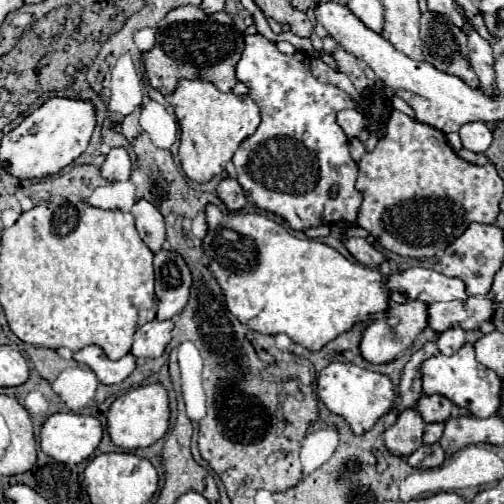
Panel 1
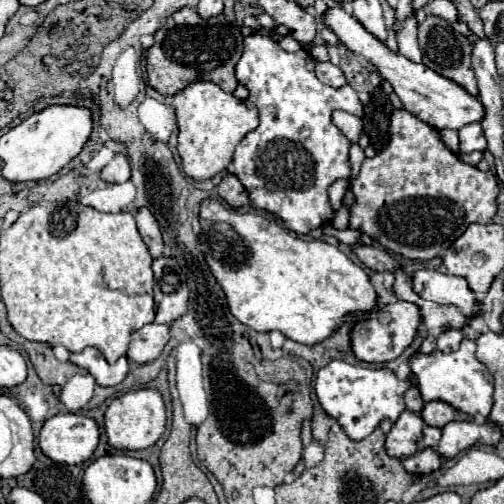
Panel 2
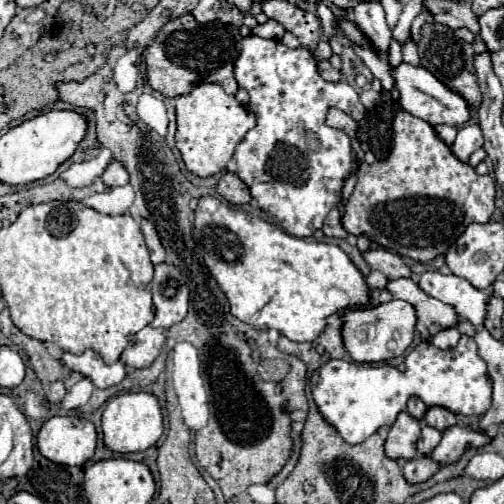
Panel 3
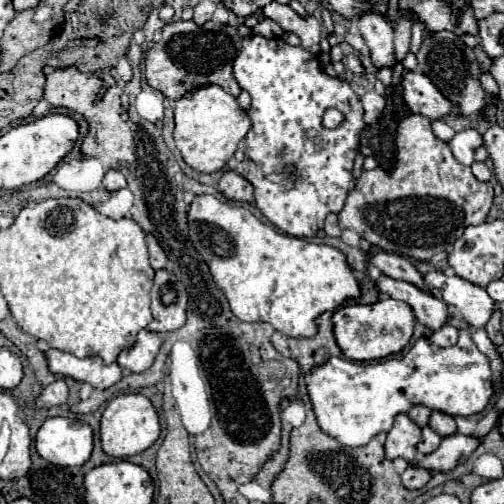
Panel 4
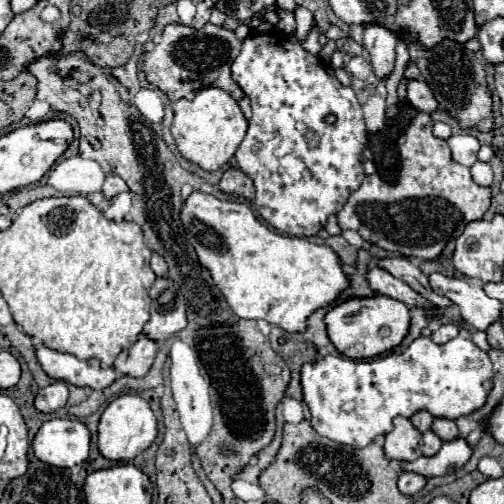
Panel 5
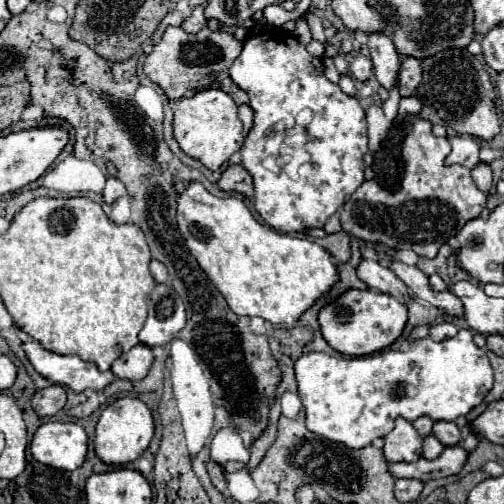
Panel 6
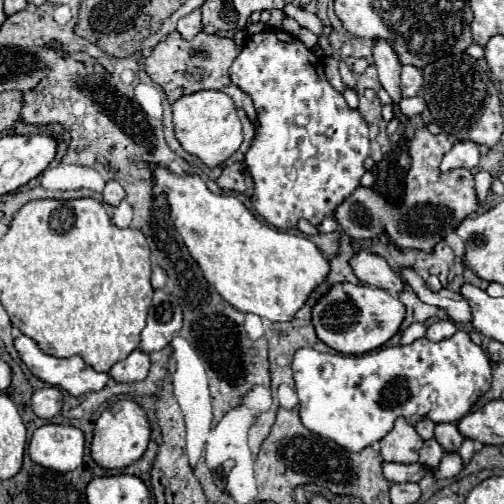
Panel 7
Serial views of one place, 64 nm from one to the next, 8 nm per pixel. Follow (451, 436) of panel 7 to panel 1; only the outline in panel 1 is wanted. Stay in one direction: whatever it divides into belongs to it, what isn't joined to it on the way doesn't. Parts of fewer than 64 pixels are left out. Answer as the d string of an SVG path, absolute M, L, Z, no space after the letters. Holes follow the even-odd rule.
M440 394L422 396L418 400L418 406L416 406L416 410L420 412L420 416L426 422L446 422L452 414L452 408L454 408L454 404Z

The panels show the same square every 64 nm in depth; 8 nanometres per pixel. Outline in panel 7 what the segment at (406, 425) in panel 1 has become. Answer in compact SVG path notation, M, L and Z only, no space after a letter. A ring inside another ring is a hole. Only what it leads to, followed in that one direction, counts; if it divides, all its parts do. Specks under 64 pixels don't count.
M404 418L396 420L394 428L380 440L380 454L386 462L398 464L414 464L418 462L422 438L416 434L414 426L408 424Z

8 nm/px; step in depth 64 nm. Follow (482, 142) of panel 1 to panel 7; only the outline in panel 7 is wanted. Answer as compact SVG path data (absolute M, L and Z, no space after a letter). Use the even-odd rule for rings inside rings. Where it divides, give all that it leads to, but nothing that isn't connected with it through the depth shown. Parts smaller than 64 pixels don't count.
M464 142L464 144L454 144L452 150L442 158L440 162L440 170L442 172L450 172L454 168L476 168L480 160L480 150L476 144L472 142Z

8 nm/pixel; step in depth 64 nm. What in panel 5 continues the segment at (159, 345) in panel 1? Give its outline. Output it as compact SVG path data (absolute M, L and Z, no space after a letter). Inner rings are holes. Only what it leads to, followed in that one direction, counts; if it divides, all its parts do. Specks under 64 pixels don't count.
M140 334L138 342L132 348L120 352L120 356L114 362L114 370L124 376L142 378L148 374L148 370L154 362L154 356L156 356L156 342L148 340L144 334Z

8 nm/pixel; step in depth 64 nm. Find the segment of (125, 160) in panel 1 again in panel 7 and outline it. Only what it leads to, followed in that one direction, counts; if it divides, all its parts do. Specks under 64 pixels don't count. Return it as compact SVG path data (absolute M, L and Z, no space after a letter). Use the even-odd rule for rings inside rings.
M116 180L106 182L106 188L104 188L102 194L104 194L104 202L108 202L110 206L118 206L124 200L124 196L126 196L124 188Z

